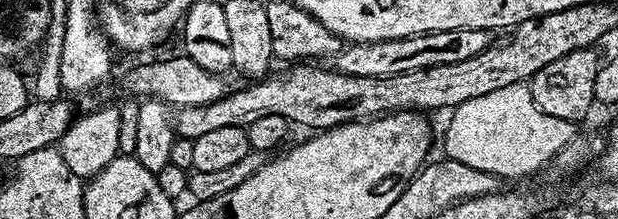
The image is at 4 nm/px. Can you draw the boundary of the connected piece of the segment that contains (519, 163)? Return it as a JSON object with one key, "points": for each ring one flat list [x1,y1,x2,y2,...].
{"points":[[525,82,491,90,483,98,471,98,471,102,452,109,450,116,453,117,445,128,444,155,502,178,529,176,541,167,542,171,575,135,574,121,551,118,551,114,543,114,535,106]]}

